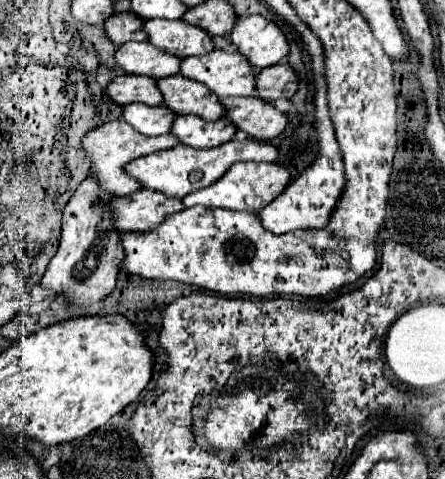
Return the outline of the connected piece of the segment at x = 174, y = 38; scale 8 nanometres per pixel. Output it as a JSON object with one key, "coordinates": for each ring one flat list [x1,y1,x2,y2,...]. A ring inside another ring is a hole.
{"coordinates":[[146,19,144,33,152,45,180,59,190,55,204,55,214,49,212,37,204,29,184,21]]}

